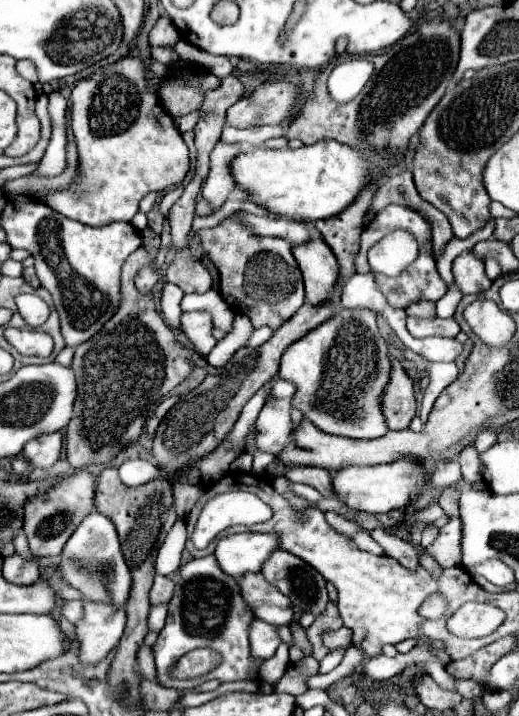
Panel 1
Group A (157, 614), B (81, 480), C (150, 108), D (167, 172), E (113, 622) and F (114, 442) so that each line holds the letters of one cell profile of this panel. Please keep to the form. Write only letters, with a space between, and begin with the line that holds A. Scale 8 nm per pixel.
A
B
C D
E
F

